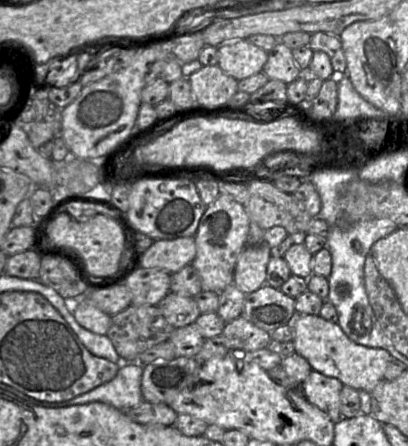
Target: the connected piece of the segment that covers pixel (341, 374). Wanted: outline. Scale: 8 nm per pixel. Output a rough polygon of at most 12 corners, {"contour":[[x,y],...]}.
{"contour":[[297,314],[295,353],[312,370],[371,393],[392,355],[338,323]]}

